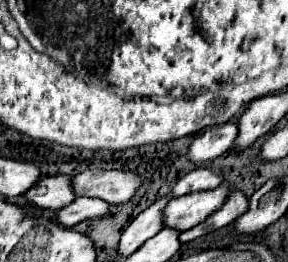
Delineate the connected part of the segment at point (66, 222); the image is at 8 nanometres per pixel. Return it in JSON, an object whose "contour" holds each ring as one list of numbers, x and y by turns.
{"contour":[[75,198,69,206,55,212,55,222,61,226,75,226,87,218,97,218,109,212,109,204,103,204,103,200,91,200,91,198]]}

